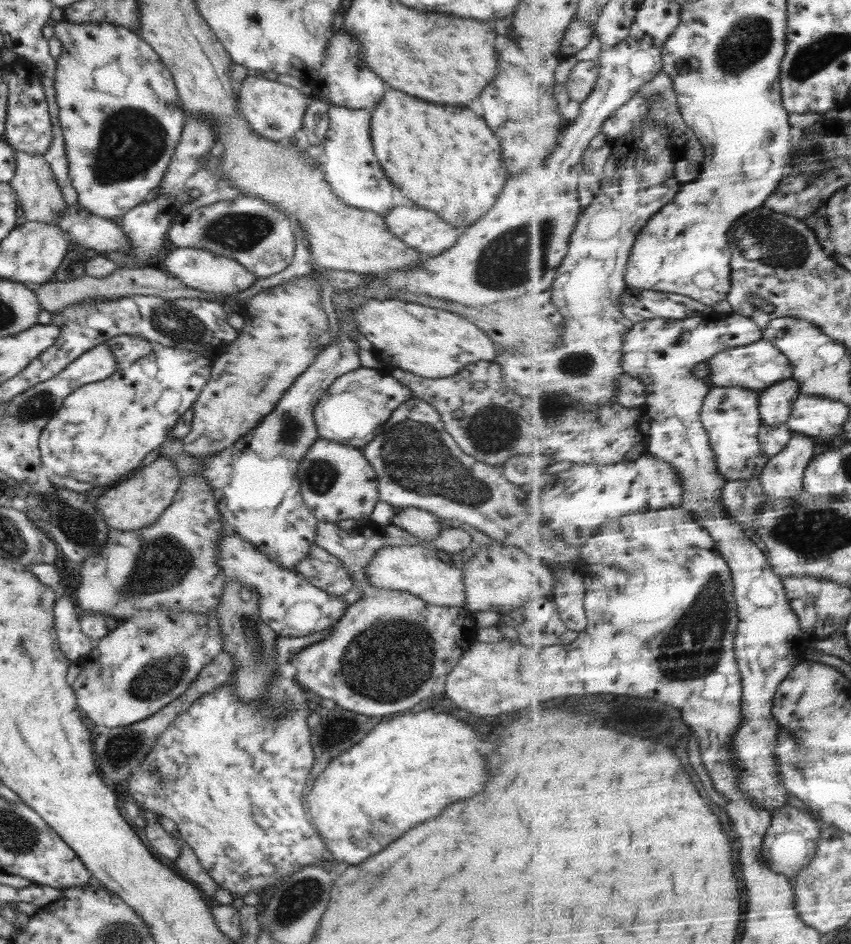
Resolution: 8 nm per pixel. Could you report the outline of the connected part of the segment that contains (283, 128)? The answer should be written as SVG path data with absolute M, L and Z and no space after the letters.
M250 73L237 86L236 91L238 108L246 118L250 130L260 138L278 143L294 141L294 134L302 129L306 107L312 101L310 96L304 95L299 89L267 79L257 73Z

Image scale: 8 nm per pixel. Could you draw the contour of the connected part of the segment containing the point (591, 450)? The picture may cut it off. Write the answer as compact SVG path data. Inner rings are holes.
M480 361L462 368L454 376L448 378L422 378L412 372L398 369L394 365L386 365L384 374L392 375L406 386L413 397L424 400L439 413L444 428L451 434L455 444L471 458L499 468L508 458L518 455L548 454L554 455L556 462L570 460L577 464L618 464L626 460L626 454L640 448L641 455L650 454L650 438L652 432L651 414L647 405L637 408L610 402L599 408L581 410L579 401L563 394L544 394L542 397L522 397L502 380L502 370L496 362Z

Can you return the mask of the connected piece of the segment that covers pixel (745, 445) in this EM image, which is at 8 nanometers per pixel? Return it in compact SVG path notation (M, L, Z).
M714 388L703 406L703 423L711 434L718 454L720 473L730 481L752 480L761 476L771 461L760 442L761 392L746 388Z

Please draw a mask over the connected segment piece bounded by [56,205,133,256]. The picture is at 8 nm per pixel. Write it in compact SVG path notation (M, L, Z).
M80 205L66 206L56 225L70 235L72 242L96 252L124 252L129 256L133 250L122 227Z

